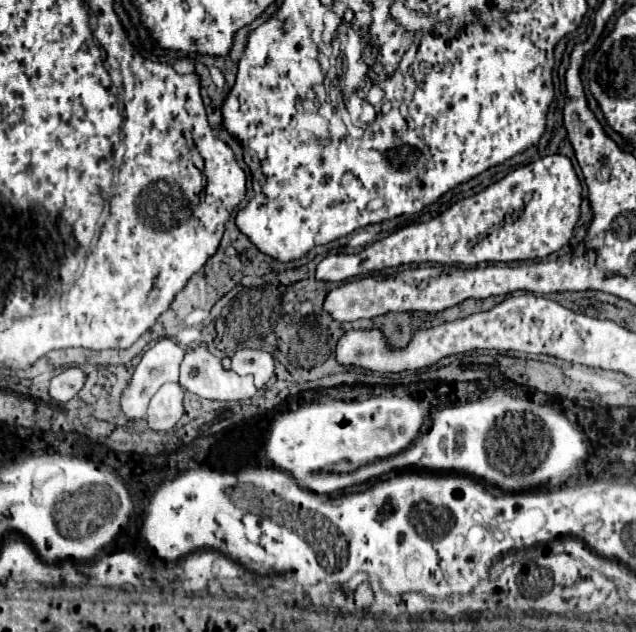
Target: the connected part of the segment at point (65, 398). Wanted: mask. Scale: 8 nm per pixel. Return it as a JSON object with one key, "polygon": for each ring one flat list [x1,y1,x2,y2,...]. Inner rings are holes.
{"polygon":[[77,366,67,368,65,372,61,372,59,376,55,376,51,380,49,396,57,404,65,404,77,396,77,392,83,388,83,382,85,382,85,374,81,368,77,368]]}

